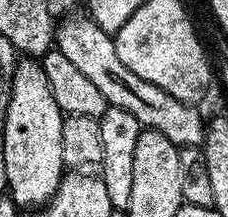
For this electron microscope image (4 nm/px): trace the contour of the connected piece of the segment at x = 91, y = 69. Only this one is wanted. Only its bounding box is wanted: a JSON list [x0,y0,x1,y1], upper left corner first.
[55,16,206,148]

